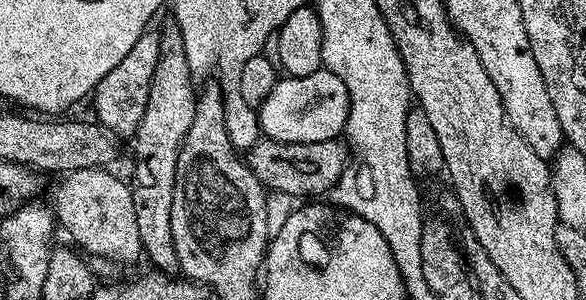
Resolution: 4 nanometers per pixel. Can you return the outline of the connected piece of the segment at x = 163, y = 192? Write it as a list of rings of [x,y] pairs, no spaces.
[[[166,20],[158,30],[160,56],[156,59],[156,72],[152,72],[148,104],[144,108],[144,120],[134,133],[134,182],[129,183],[132,204],[136,208],[136,228],[140,228],[142,253],[155,271],[178,270],[178,257],[172,240],[172,196],[176,180],[178,150],[194,119],[196,90],[190,87],[192,75],[184,56],[184,40],[180,28],[172,20]]]

